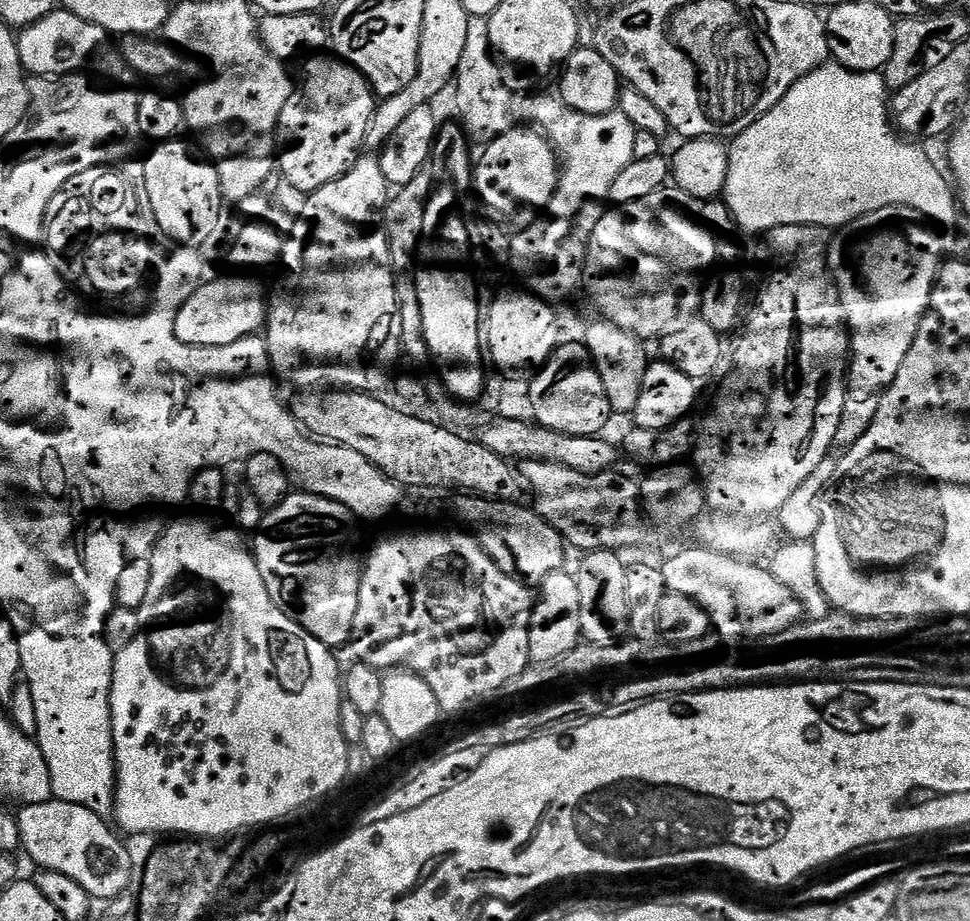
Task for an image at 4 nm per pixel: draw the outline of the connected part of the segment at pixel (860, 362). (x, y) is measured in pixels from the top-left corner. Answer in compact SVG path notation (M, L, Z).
M913 208L874 210L845 224L835 233L836 241L835 236L831 241L832 253L828 260L836 264L834 283L838 303L850 329L850 367L846 372L846 384L861 397L879 393L894 382L894 374L898 374L910 346L914 346L920 320L932 302L932 290L942 267L942 260L936 257L940 252L940 240L930 229L923 228L919 220L922 216Z

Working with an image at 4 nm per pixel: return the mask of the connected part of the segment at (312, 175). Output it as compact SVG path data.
M320 54L304 68L300 80L295 85L291 98L282 106L280 119L276 121L275 143L278 145L278 172L283 183L289 188L297 188L301 194L307 194L334 182L343 172L349 172L365 147L364 139L368 133L368 124L372 121L378 107L377 97L357 68L344 63L339 58Z

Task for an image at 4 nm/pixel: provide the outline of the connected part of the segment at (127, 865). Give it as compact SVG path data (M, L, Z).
M53 798L46 802L23 805L19 809L16 821L23 855L28 855L37 864L37 869L55 870L58 874L66 874L66 878L78 882L78 886L82 886L82 890L86 890L86 894L90 894L93 901L112 900L127 890L131 880L133 883L132 856L128 853L127 846L112 833L113 825L105 817L94 814L94 810Z

